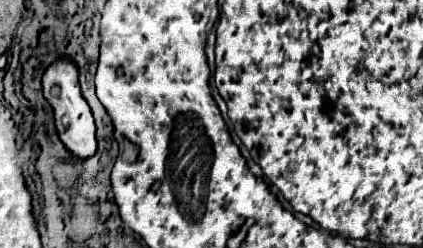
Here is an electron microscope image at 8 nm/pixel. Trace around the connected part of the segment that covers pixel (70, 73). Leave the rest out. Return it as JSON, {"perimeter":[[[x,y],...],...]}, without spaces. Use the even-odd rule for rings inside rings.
{"perimeter":[[[62,58],[58,62],[54,62],[42,78],[42,90],[44,90],[44,98],[48,100],[48,104],[54,110],[54,124],[56,124],[56,132],[58,138],[62,140],[62,144],[66,146],[66,150],[80,158],[86,160],[90,156],[96,154],[96,136],[94,136],[94,118],[92,112],[86,104],[86,100],[80,94],[80,86],[78,86],[78,68],[72,60]]]}

